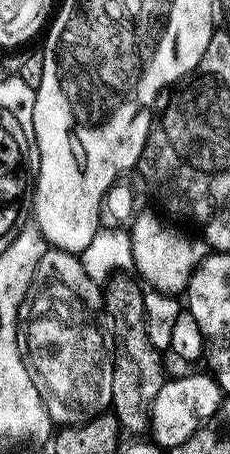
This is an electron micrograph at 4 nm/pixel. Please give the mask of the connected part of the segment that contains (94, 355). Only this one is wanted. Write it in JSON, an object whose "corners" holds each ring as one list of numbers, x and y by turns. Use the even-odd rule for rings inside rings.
{"corners":[[46,248,46,253,36,258,33,266,33,277,27,281,23,289,21,305,17,309,17,347,21,351,21,362,27,367,35,387,45,404,50,419,58,426,79,425,82,421,87,421,91,417,96,417,102,412,101,396,104,398,107,393,107,337,101,334,101,325,97,322,103,313,103,289,98,282,94,281,91,275,87,275,85,268,81,266,80,256,68,253,65,249]]}

